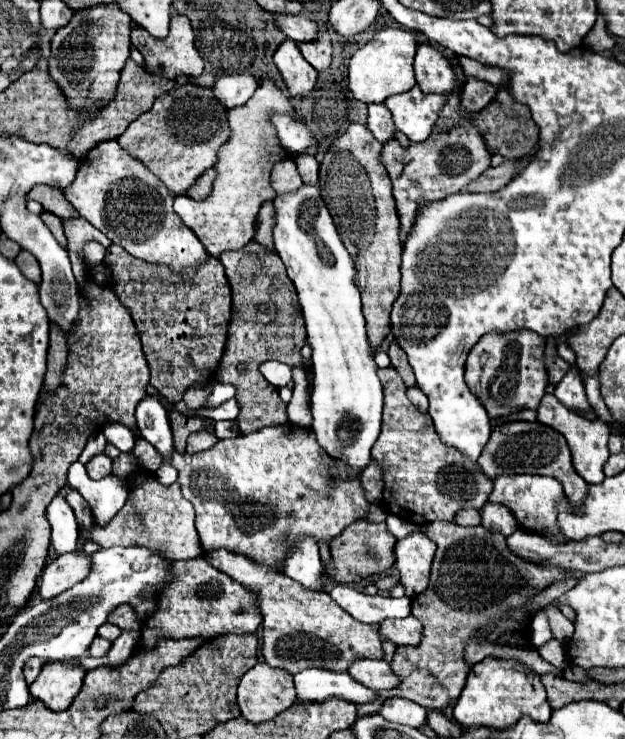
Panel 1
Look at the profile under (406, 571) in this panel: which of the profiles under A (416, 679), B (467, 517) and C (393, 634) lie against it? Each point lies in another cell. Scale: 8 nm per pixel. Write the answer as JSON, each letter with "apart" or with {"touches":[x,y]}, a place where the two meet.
{"A":{"touches":[431,563]},"B":"apart","C":"apart"}

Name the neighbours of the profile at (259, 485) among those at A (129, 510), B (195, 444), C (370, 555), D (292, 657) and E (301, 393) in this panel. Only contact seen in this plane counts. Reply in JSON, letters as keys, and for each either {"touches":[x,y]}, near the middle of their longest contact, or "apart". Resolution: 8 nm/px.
{"A":{"touches":[194,515]},"B":{"touches":[202,450]},"C":{"touches":[345,528]},"D":{"touches":[245,556]},"E":{"touches":[299,426]}}

